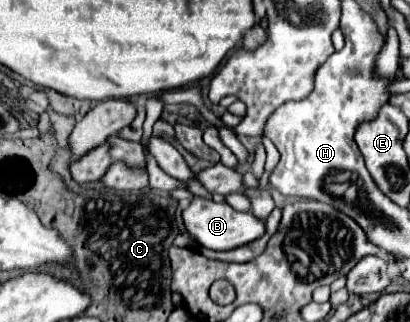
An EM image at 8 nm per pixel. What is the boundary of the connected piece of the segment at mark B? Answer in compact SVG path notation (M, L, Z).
M197 196L183 210L183 222L185 228L191 232L191 236L195 238L195 242L209 250L233 250L265 234L265 220L257 218L251 210L239 212L225 202L213 202L209 198L197 198Z

